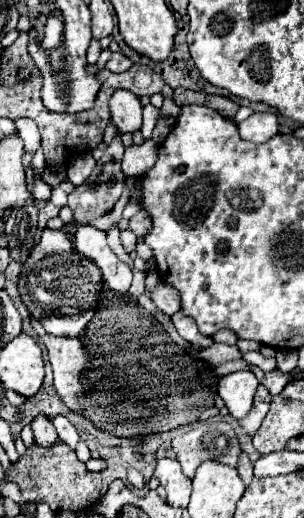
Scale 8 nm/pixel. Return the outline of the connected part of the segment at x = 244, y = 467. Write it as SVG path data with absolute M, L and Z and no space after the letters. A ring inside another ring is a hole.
M242 452L240 454L240 464L238 464L238 474L240 474L240 478L242 478L242 482L246 484L246 486L250 486L250 482L252 482L252 464L250 464L250 460L248 460L248 456Z

